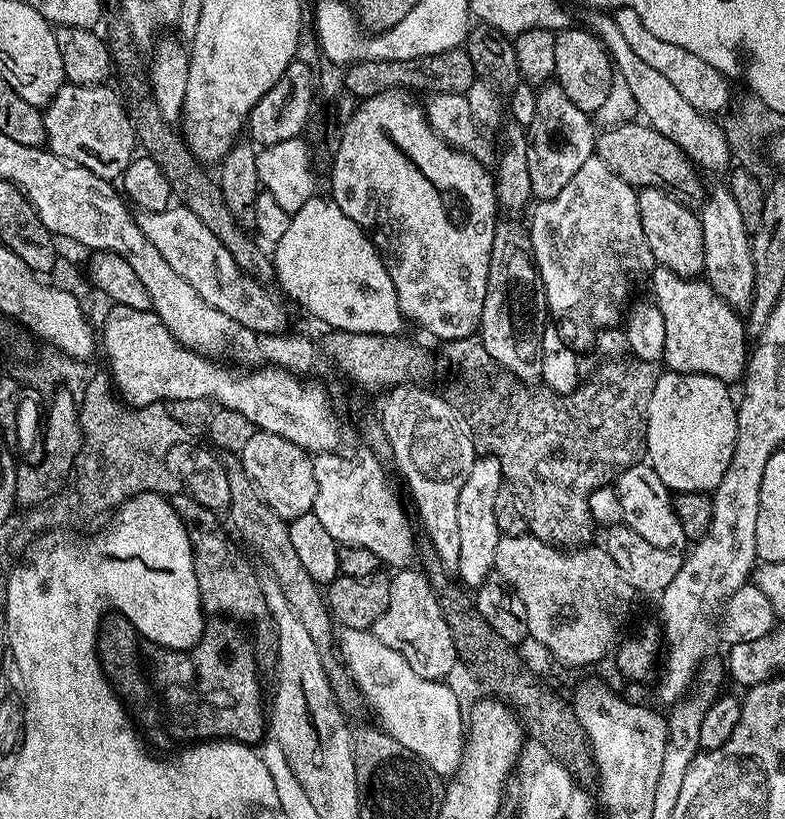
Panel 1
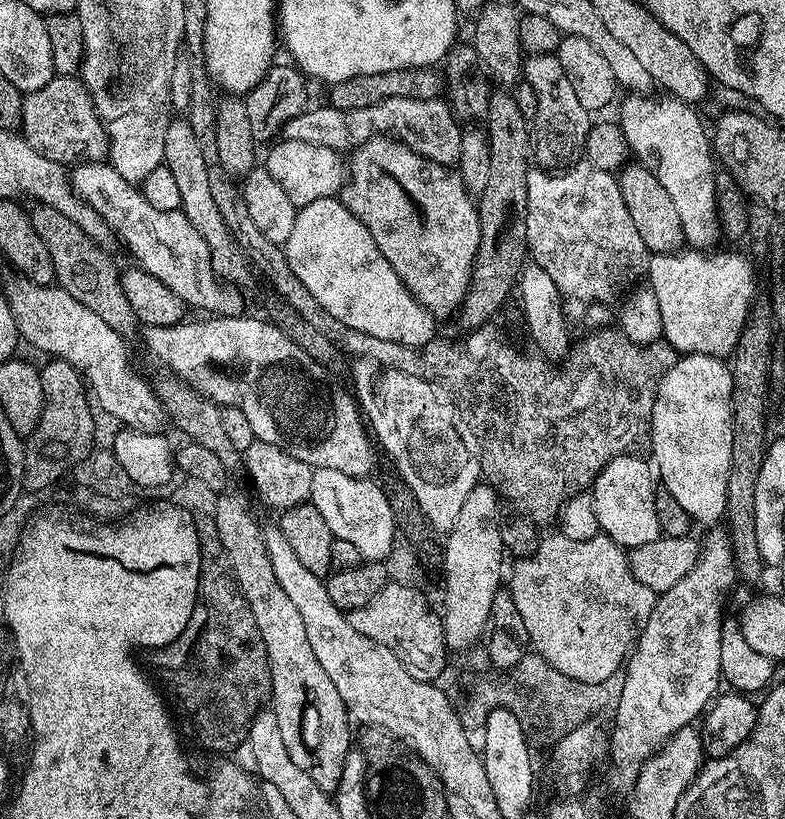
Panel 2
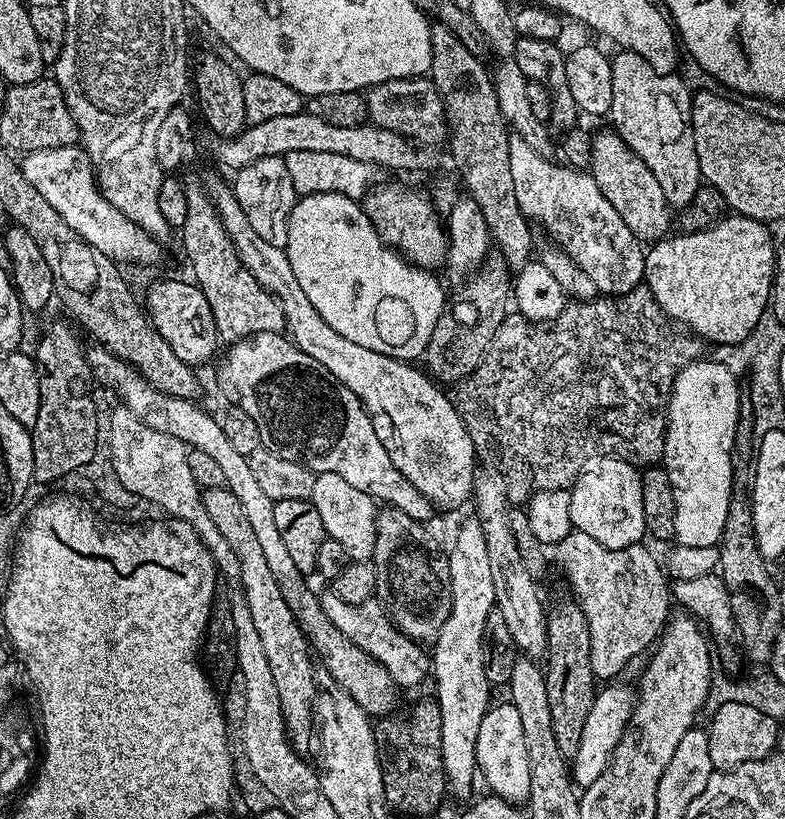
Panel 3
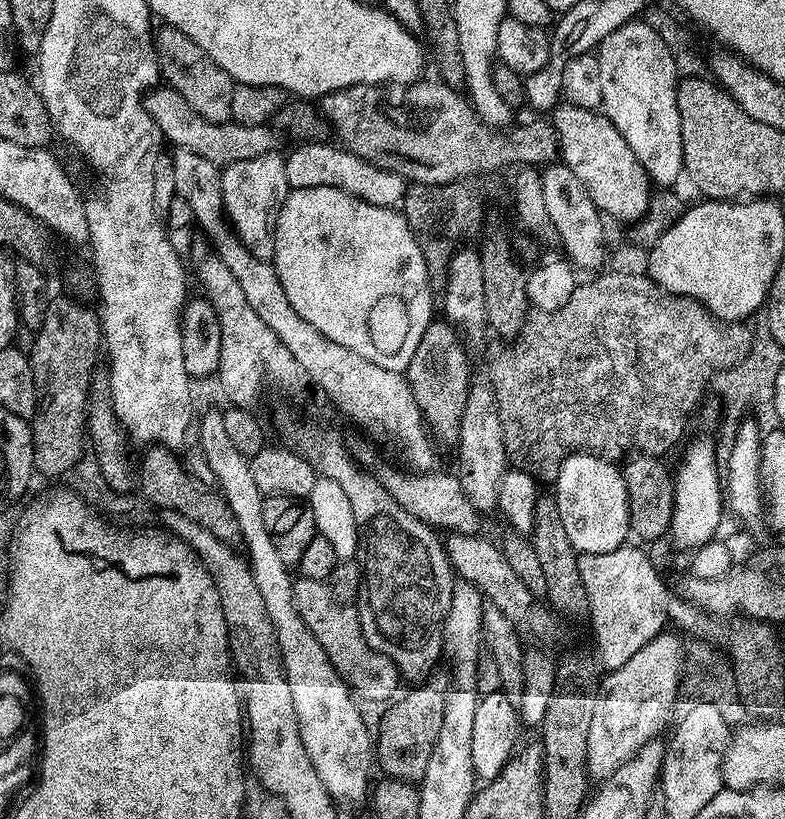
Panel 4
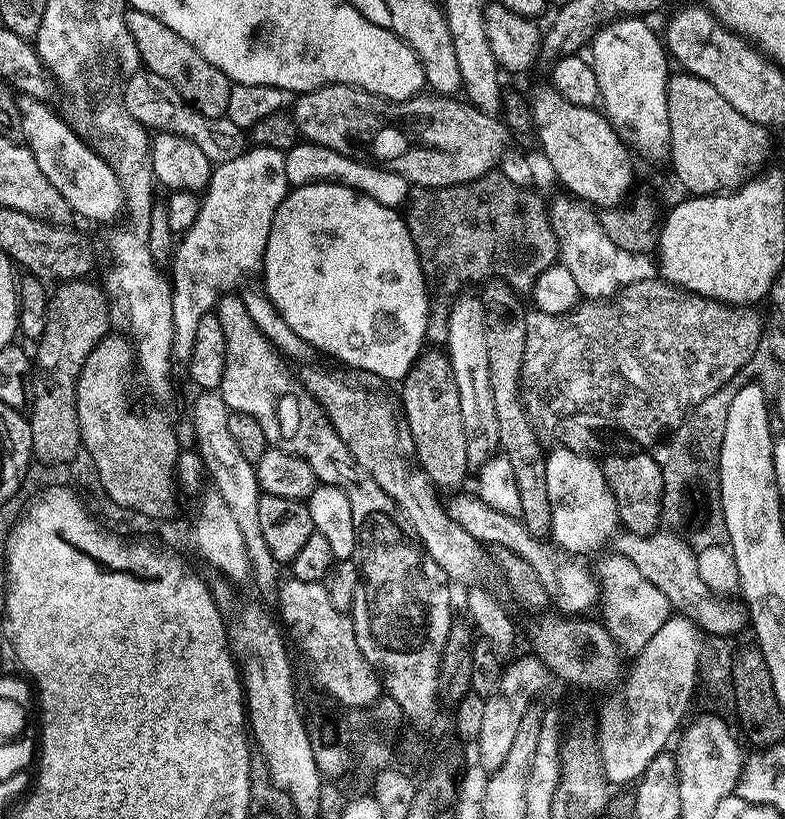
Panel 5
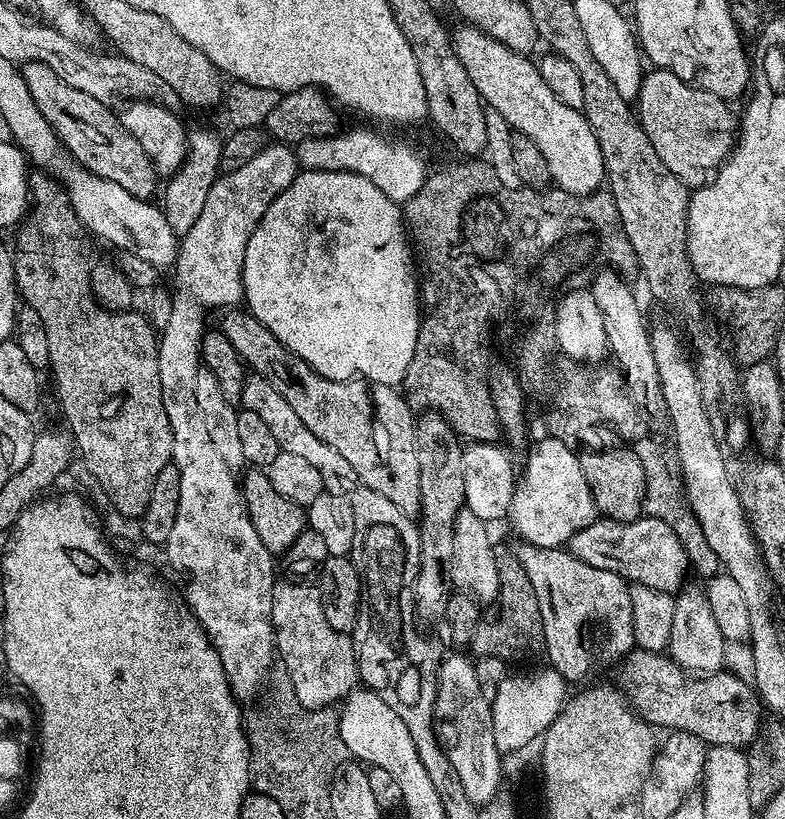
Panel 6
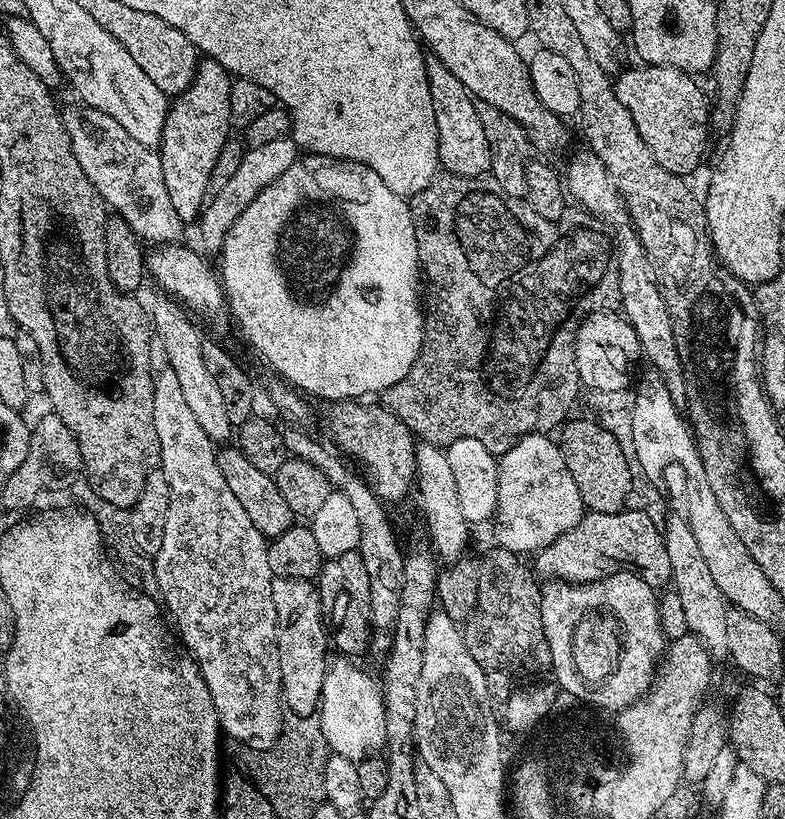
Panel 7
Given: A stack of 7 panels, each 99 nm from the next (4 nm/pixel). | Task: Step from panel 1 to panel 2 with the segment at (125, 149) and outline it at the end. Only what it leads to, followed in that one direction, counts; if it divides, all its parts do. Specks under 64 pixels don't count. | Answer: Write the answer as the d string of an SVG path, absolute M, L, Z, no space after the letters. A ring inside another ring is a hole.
M53 76L46 86L27 93L22 106L20 128L24 139L55 164L72 166L80 162L100 162L108 156L108 132L92 105L92 95L76 76Z

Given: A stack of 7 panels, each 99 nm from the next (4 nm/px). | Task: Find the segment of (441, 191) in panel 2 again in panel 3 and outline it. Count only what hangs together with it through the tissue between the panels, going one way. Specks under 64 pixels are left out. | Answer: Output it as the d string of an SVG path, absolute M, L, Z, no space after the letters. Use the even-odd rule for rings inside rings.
M380 182L362 197L362 207L382 242L400 253L408 263L427 270L436 270L436 267L439 269L443 265L448 257L448 246L442 226L438 226L436 210L425 193L423 196L404 184Z

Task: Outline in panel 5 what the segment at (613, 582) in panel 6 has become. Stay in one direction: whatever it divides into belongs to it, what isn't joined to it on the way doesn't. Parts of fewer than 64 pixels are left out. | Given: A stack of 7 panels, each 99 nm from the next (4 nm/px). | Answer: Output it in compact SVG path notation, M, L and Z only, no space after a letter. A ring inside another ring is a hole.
M476 494L471 496L458 496L452 504L450 511L453 520L470 534L482 546L506 546L506 550L514 550L522 562L528 562L534 566L534 574L538 574L538 582L546 586L546 594L551 607L560 614L584 614L587 608L592 608L602 596L602 588L598 583L597 577L583 564L579 555L566 552L562 548L557 548L555 543L547 539L535 536L530 530L526 530L524 521L519 518L511 517L510 514L502 514L499 510L494 510L484 501L480 500Z

